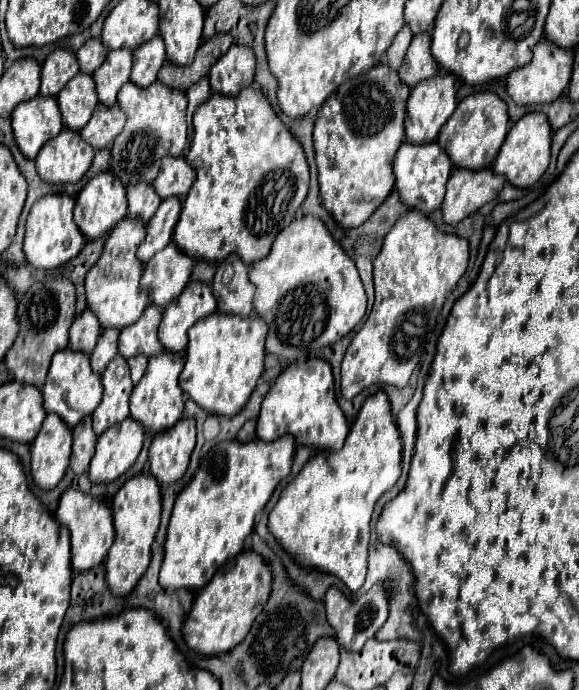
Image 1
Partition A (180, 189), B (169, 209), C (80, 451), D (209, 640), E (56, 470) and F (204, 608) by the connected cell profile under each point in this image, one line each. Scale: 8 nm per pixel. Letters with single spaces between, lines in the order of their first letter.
A
B
C
D F
E

